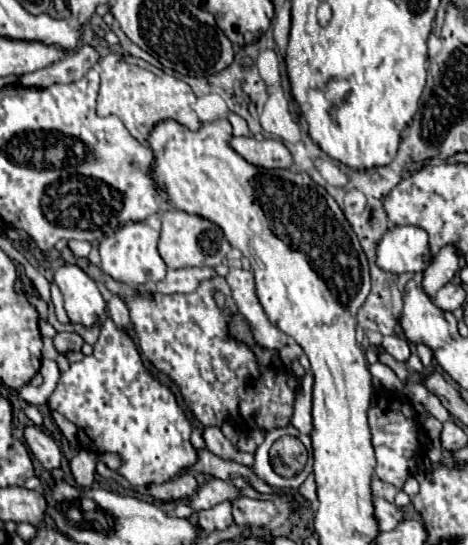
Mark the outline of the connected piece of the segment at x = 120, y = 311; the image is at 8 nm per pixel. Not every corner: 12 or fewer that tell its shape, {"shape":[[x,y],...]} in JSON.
{"shape":[[119,296],[107,304],[117,328],[127,332],[131,326],[129,310]]}

